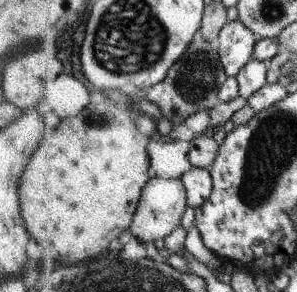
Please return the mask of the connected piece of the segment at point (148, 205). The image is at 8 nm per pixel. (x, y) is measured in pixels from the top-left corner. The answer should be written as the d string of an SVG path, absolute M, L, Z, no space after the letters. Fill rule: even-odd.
M153 177L144 190L131 232L144 244L165 240L184 224L184 216L189 206L188 190L183 179Z

